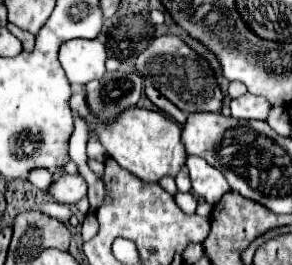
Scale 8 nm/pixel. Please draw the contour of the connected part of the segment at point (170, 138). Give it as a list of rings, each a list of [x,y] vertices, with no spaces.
[[[82,91],[74,93],[68,105],[72,111],[76,111],[80,117],[84,117],[94,127],[108,155],[114,157],[122,169],[128,169],[140,181],[158,183],[162,177],[176,177],[178,171],[184,167],[188,155],[180,139],[180,125],[174,123],[170,117],[162,115],[160,111],[148,111],[148,109],[134,107],[122,113],[122,117],[114,121],[114,125],[94,125],[94,117],[86,113],[86,97]]]

